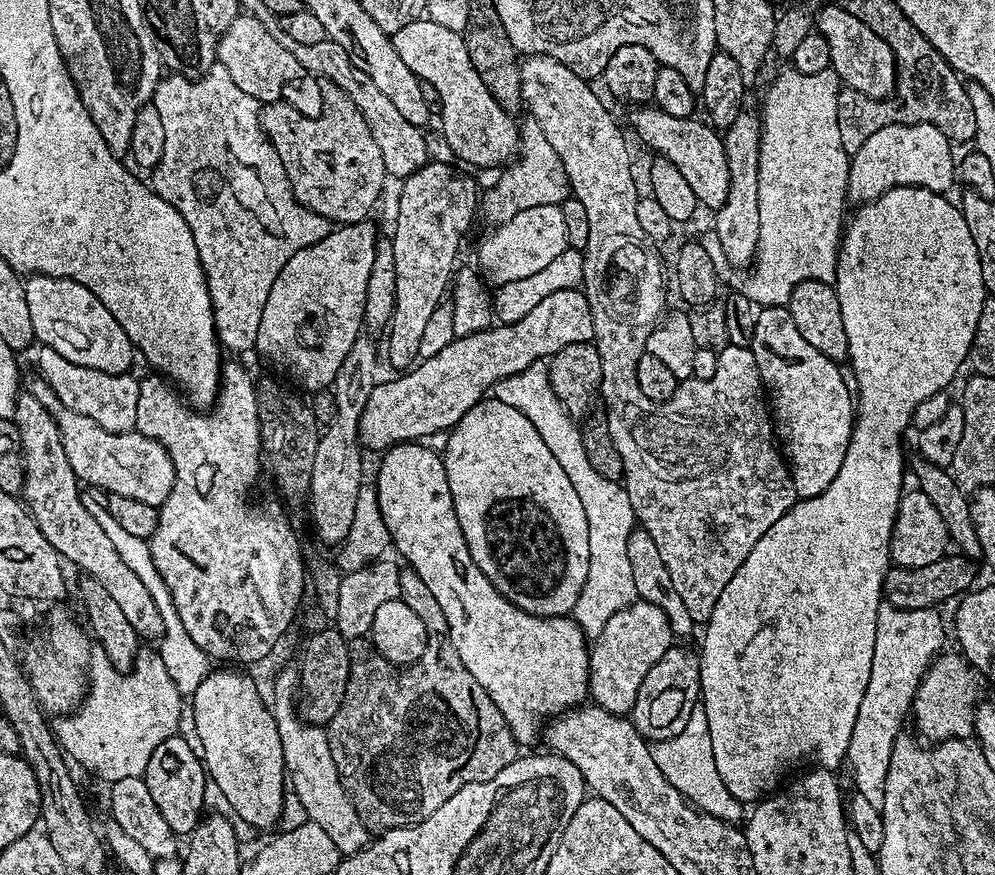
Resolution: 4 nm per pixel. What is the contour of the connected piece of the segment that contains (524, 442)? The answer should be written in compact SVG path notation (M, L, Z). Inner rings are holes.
M485 398L479 400L464 417L457 422L448 432L448 445L442 453L444 465L446 466L446 478L450 482L450 494L454 502L454 510L458 518L458 526L462 526L462 534L466 538L466 546L470 550L470 558L486 574L498 590L511 604L518 606L526 614L535 616L567 616L574 610L578 598L582 594L582 586L586 582L586 573L590 570L590 526L586 526L586 510L582 510L582 501L574 491L574 486L570 486L570 478L566 478L566 470L558 464L554 454L550 454L546 442L542 442L538 430L514 406L506 406L506 402L495 398Z

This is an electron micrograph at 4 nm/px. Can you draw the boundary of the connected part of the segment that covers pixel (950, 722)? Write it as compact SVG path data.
M955 651L947 652L937 655L936 659L928 665L924 676L920 679L920 685L916 687L916 696L912 700L910 709L911 719L913 721L916 719L917 730L915 731L928 742L968 738L974 732L972 719L976 716L978 707L977 677L963 655Z

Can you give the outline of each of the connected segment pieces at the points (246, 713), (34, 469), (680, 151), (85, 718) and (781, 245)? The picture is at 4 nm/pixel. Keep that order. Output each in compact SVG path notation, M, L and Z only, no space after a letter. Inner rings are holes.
M216 670L209 671L207 676L202 678L202 682L198 686L198 690L191 693L190 700L192 700L192 724L196 727L196 736L200 739L198 743L199 751L202 753L202 763L206 769L207 779L215 782L225 795L225 800L228 803L229 809L234 813L236 811L235 819L239 823L246 824L253 830L259 828L268 828L271 824L275 825L280 819L280 812L283 810L283 800L286 793L286 769L284 767L284 755L282 754L282 738L278 734L278 726L276 725L276 717L272 714L272 709L260 697L260 688L248 676L243 676L243 671L228 670L232 672L216 672Z
M31 394L17 395L14 423L20 431L19 451L24 457L22 500L31 512L38 530L42 530L42 538L54 546L57 557L64 559L65 556L70 563L81 568L81 573L98 580L99 585L118 602L123 616L134 626L141 641L159 641L164 621L160 619L158 606L154 606L148 597L148 591L139 581L138 574L134 574L134 570L126 566L122 554L114 550L102 526L94 522L90 510L82 506L81 481L77 480L74 470L70 470L70 460L66 458L66 450L62 450L60 434L48 411Z
M640 106L632 116L632 128L636 136L663 159L674 162L678 174L690 186L693 197L700 200L709 210L721 208L726 202L726 194L730 190L730 170L726 166L724 137L711 123L703 119L696 120L692 116L674 118L674 114L666 114L655 106Z
M93 647L88 660L89 686L85 697L75 712L57 719L54 726L56 739L65 751L65 755L75 763L78 762L92 773L97 774L106 784L123 778L144 775L146 763L154 750L170 736L179 731L182 714L182 694L174 686L173 679L167 674L165 663L159 651L141 649L127 672L114 668L102 647Z
M785 70L776 81L768 88L764 96L764 109L759 109L760 118L760 161L758 162L758 242L756 243L756 258L750 271L738 284L738 290L752 303L760 308L778 308L787 305L790 294L798 282L807 280L821 280L832 284L836 279L836 253L841 241L842 223L840 218L846 205L848 195L848 166L850 157L846 150L842 150L842 138L838 138L838 94L841 90L841 82L835 72L829 70L822 74L802 74Z

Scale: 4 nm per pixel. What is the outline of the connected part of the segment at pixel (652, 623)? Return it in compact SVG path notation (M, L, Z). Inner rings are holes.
M637 598L630 606L618 610L618 614L606 622L602 634L595 636L590 644L588 691L595 707L604 708L616 716L631 713L642 678L650 674L650 666L654 666L673 644L672 627L658 606Z

